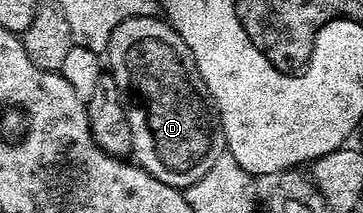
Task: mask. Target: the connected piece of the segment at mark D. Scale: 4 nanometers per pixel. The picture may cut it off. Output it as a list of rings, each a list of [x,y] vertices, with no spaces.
[[[163,17],[131,18],[114,28],[108,41],[107,58],[107,73],[114,76],[114,84],[118,84],[126,103],[132,137],[131,157],[147,174],[162,180],[162,184],[187,188],[202,180],[216,162],[212,149],[216,142],[218,146],[221,137],[220,116],[208,94],[206,80],[202,80],[202,72],[198,72],[198,64],[190,48],[186,48],[186,40],[182,40]]]

